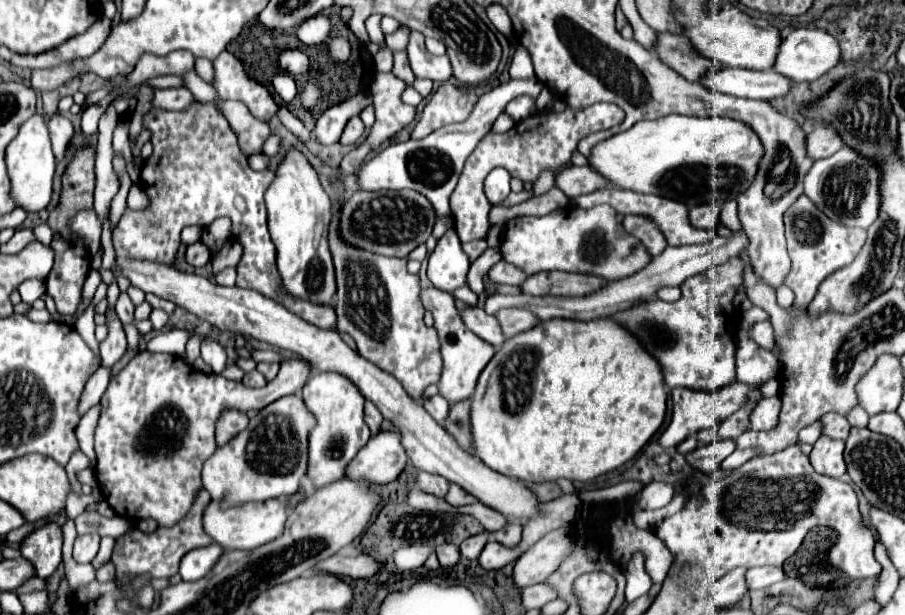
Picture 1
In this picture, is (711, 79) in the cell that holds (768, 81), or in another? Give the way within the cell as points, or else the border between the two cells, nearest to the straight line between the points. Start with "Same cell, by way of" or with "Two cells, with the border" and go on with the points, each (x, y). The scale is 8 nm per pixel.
Same cell, by way of (754, 79)

